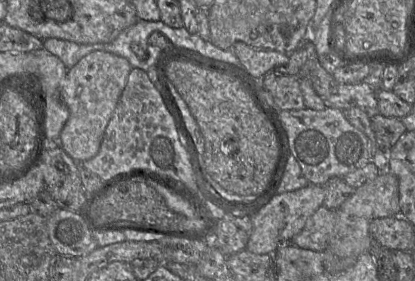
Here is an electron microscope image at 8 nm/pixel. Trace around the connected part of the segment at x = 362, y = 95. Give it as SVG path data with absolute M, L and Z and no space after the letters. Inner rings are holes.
M366 82L338 84L327 98L322 98L326 108L346 110L359 107L369 113L377 112L377 90Z

